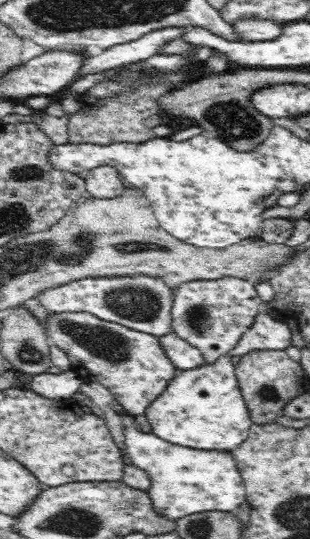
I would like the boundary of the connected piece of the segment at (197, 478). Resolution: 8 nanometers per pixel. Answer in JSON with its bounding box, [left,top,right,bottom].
[123,417,246,521]

